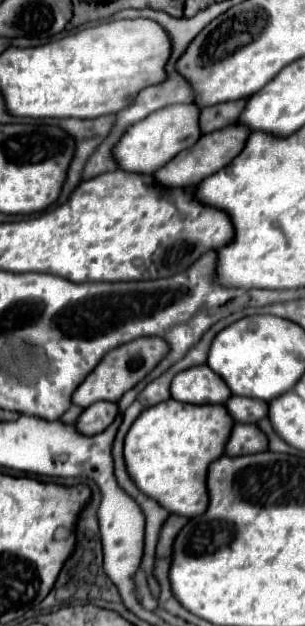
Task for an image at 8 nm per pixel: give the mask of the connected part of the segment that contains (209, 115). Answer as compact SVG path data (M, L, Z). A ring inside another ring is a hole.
M239 99L235 103L219 103L215 107L205 107L199 115L199 127L201 135L207 135L211 131L223 129L227 125L233 125L245 105L245 99Z

